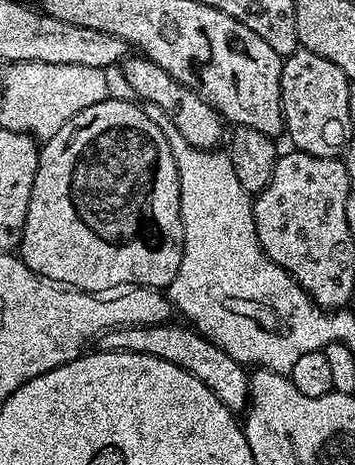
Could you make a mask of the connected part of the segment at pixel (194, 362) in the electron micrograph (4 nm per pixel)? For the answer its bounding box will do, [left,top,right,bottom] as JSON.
[96,321,250,413]

